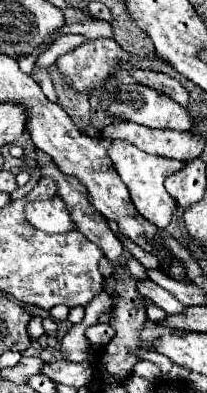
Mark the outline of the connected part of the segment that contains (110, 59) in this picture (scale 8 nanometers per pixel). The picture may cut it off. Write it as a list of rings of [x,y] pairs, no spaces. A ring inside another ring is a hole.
[[[100,37],[86,39],[82,45],[62,55],[56,61],[56,67],[76,91],[92,91],[128,59],[130,55],[114,39]]]

